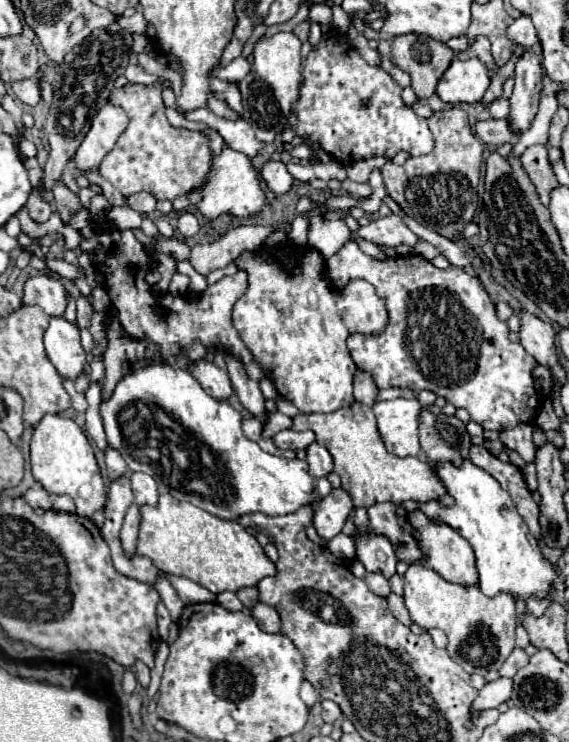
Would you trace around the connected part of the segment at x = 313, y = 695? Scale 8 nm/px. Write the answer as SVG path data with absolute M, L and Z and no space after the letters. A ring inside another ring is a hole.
M305 681L305 683L301 685L301 699L303 699L305 705L311 709L321 697L319 697L319 693L315 691L315 687L313 687L309 681Z

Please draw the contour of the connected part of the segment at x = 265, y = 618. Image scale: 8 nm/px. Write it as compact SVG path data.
M257 603L253 609L251 609L251 615L253 619L259 623L259 627L267 633L277 633L281 631L281 619L279 619L279 613L265 605L265 603Z

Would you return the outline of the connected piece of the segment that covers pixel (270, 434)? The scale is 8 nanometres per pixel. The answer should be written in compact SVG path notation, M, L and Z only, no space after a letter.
M281 412L270 414L268 422L264 425L261 439L258 441L259 446L265 452L273 455L282 456L287 459L294 459L296 453L293 450L282 450L273 445L274 434L281 430L289 429L292 425L292 419Z

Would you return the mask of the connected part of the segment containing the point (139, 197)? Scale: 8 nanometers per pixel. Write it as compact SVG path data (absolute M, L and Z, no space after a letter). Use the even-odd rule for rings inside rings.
M135 193L127 197L127 205L141 215L149 215L155 211L155 197L151 193Z

